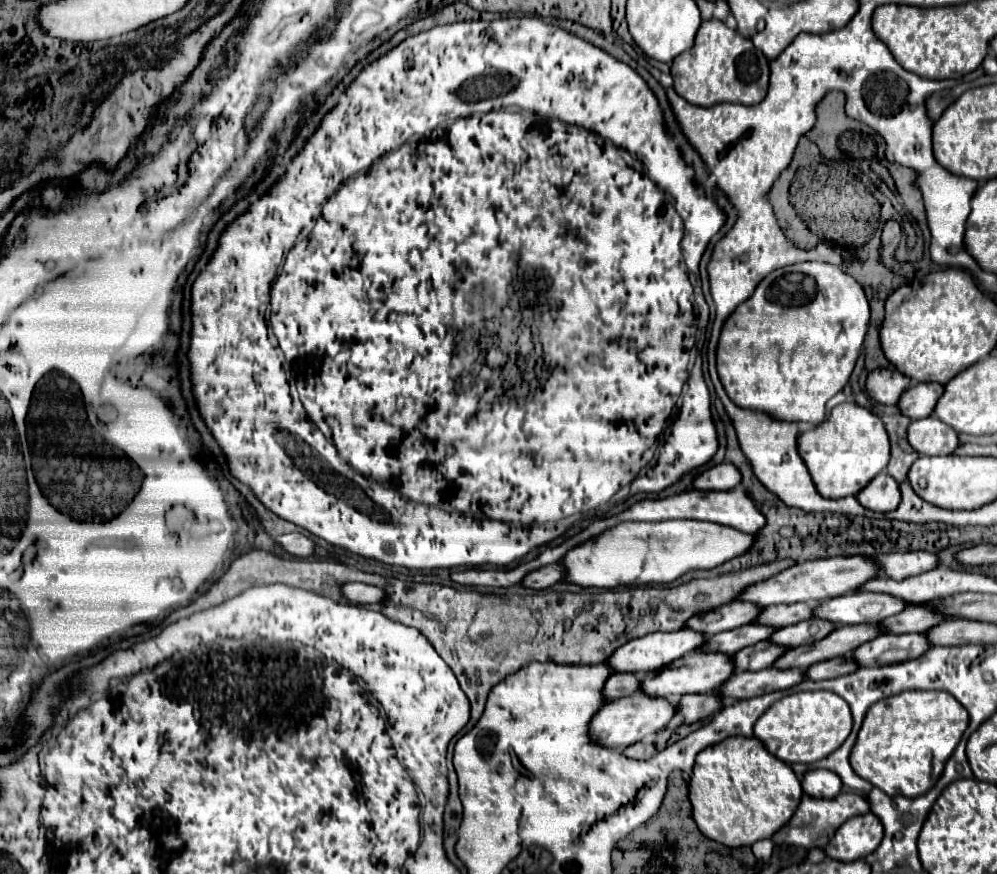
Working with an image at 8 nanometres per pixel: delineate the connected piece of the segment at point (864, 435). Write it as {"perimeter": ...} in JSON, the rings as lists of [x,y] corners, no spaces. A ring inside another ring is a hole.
{"perimeter":[[[840,403],[816,429],[798,435],[798,453],[804,459],[818,493],[826,499],[842,499],[856,495],[868,481],[886,469],[890,441],[882,421],[874,413],[856,403]]]}

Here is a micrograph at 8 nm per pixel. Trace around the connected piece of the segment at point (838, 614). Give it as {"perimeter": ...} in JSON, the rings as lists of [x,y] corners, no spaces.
{"perimeter":[[[854,591],[818,603],[812,617],[826,619],[834,625],[858,625],[858,623],[866,625],[866,623],[880,623],[886,617],[904,611],[904,607],[906,607],[904,599],[888,597],[882,593]]]}

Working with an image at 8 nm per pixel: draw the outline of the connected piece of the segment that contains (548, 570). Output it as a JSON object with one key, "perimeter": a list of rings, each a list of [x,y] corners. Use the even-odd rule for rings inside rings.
{"perimeter":[[[554,563],[554,565],[546,565],[542,569],[536,569],[536,571],[530,571],[524,579],[522,579],[522,585],[528,587],[528,589],[546,589],[550,585],[556,585],[560,583],[562,579],[562,565]]]}

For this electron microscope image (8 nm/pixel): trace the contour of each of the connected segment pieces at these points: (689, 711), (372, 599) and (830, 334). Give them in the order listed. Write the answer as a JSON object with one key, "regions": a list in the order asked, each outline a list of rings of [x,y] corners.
{"regions":[[[[698,695],[698,697],[680,697],[676,703],[676,713],[682,715],[682,723],[690,725],[700,719],[706,719],[708,715],[716,713],[720,709],[720,697],[718,695]]],[[[344,583],[340,587],[340,593],[350,601],[350,603],[358,603],[358,605],[366,605],[366,603],[378,603],[384,597],[384,591],[380,587],[374,585],[366,585],[366,583]]],[[[804,261],[804,263],[786,265],[786,267],[780,267],[780,269],[772,271],[772,273],[768,273],[758,283],[758,287],[754,289],[752,297],[746,299],[744,303],[740,303],[730,313],[730,317],[724,321],[724,325],[722,325],[718,347],[716,347],[716,369],[718,369],[720,381],[724,379],[724,391],[728,393],[728,397],[738,407],[746,407],[746,409],[768,413],[770,417],[774,417],[778,421],[794,421],[794,423],[808,421],[812,425],[818,425],[824,419],[826,401],[832,399],[838,391],[842,391],[844,385],[850,379],[850,373],[852,373],[852,369],[856,365],[856,359],[858,359],[862,343],[864,343],[864,335],[866,335],[866,329],[868,329],[868,317],[870,317],[870,309],[868,309],[868,301],[866,301],[866,295],[864,295],[862,287],[856,283],[856,279],[852,279],[848,273],[844,273],[836,265],[816,263],[816,261]]]]}

